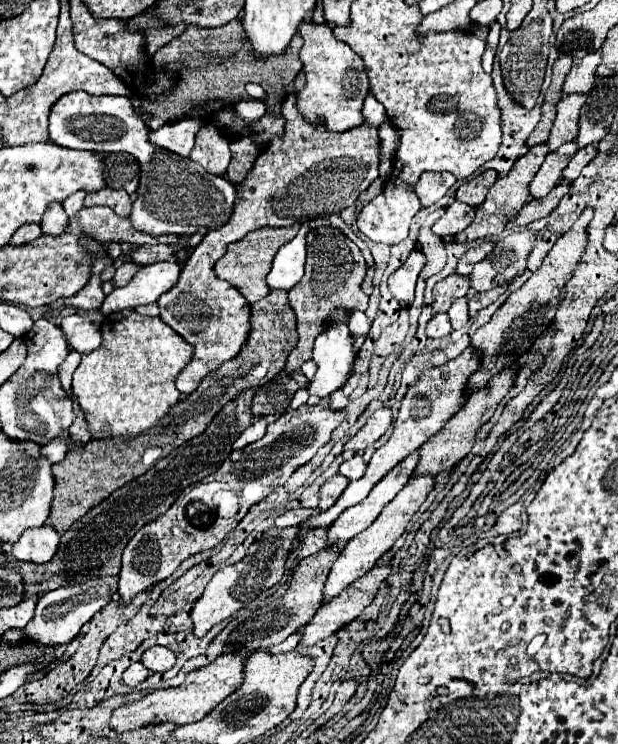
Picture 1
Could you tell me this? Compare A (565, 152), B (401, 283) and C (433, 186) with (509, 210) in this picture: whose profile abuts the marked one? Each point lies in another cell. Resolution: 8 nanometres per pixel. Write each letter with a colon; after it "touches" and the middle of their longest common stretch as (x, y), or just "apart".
A: touches (535, 174)
B: apart
C: apart

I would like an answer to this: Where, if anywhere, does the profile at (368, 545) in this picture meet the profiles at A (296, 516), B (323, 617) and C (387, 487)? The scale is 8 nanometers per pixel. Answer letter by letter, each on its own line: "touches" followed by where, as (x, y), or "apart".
A: apart
B: touches (350, 584)
C: touches (378, 514)

